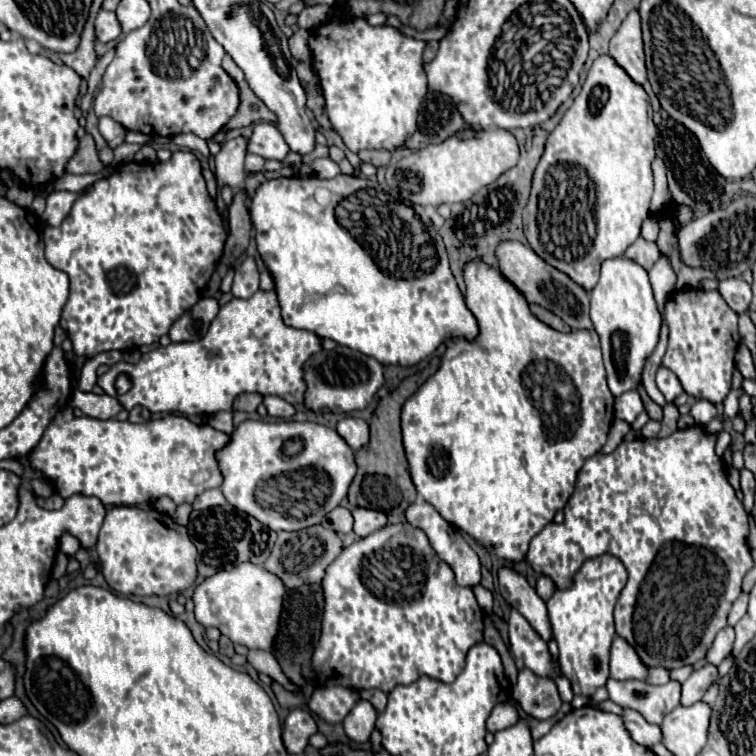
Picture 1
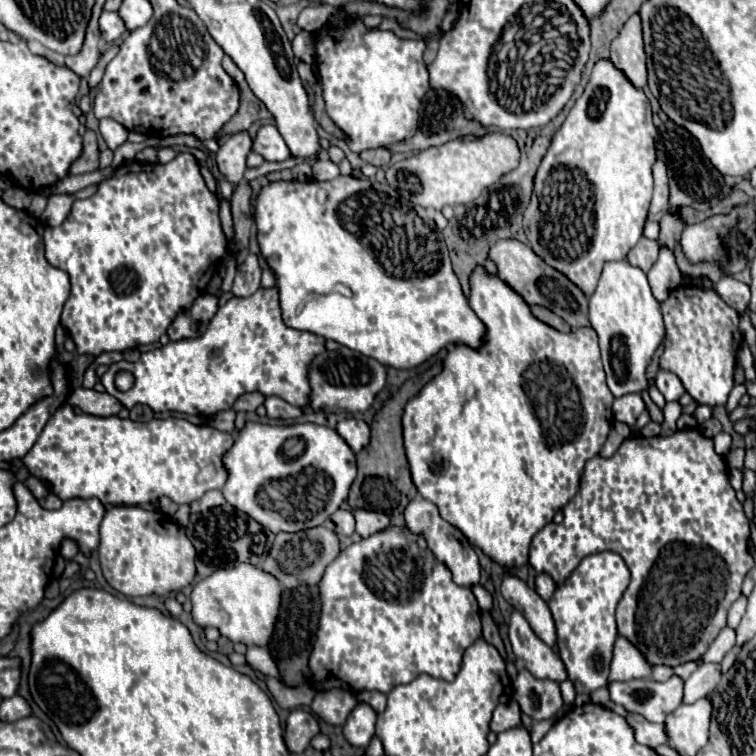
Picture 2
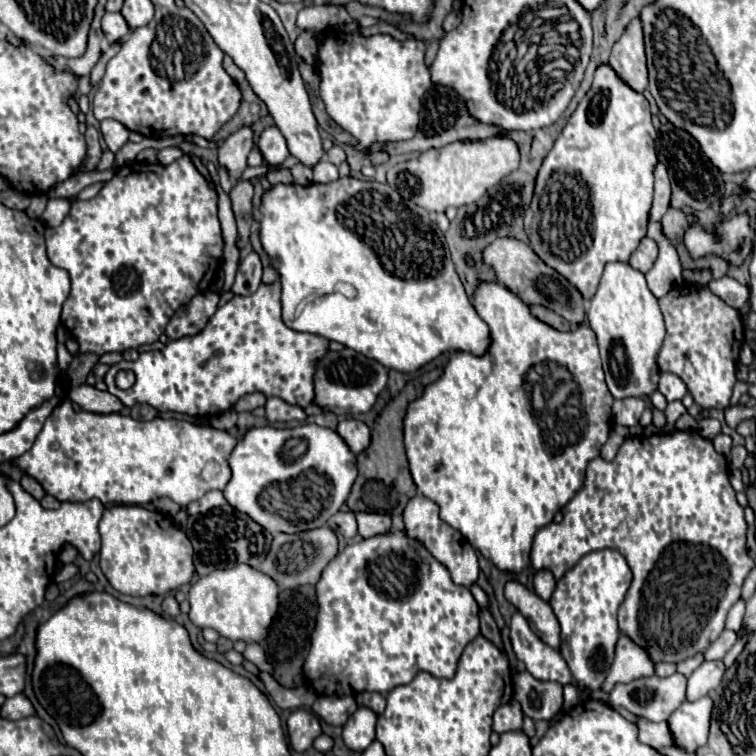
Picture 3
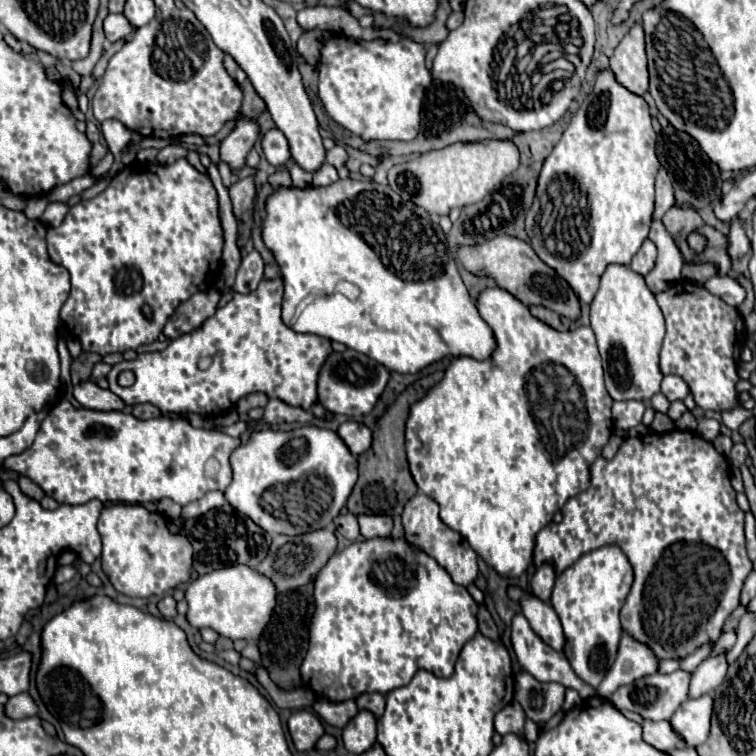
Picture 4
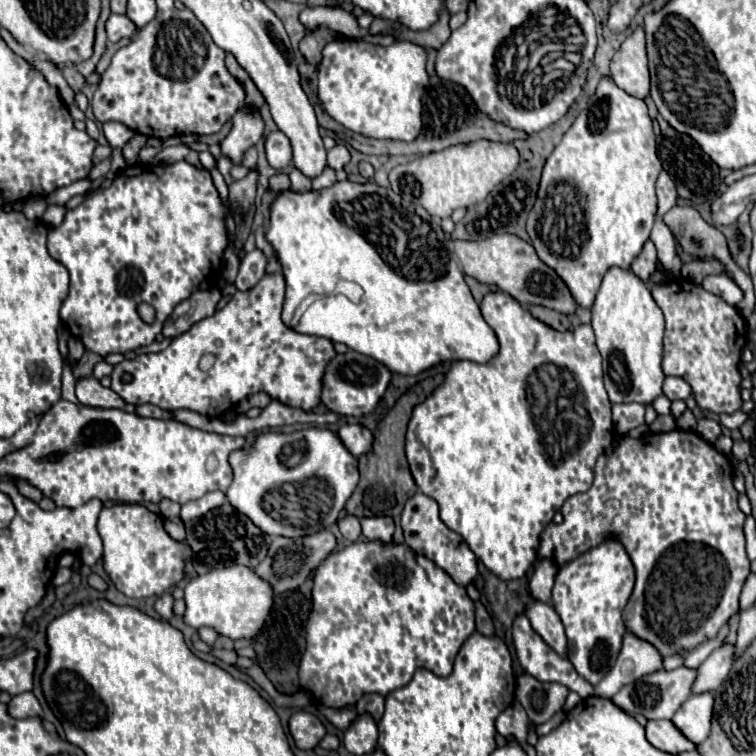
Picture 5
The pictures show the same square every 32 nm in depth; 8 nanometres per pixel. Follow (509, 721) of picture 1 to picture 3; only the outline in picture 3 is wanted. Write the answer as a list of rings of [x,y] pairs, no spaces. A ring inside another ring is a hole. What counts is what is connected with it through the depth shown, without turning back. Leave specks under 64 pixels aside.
[[[516,700],[500,706],[494,712],[494,722],[492,722],[494,732],[502,734],[502,732],[510,732],[510,730],[520,730],[520,728],[522,728],[522,710]]]

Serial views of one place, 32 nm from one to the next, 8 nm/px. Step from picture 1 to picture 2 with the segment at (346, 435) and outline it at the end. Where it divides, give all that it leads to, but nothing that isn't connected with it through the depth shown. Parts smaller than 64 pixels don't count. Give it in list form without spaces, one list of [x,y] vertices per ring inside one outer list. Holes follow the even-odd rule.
[[[344,418],[344,420],[338,422],[336,430],[354,452],[360,452],[370,440],[370,428],[368,428],[368,424],[364,420]]]

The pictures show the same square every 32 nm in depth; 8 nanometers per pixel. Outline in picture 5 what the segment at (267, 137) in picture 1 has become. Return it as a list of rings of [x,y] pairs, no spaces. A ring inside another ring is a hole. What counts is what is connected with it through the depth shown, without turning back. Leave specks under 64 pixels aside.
[[[274,130],[274,132],[268,134],[268,138],[264,142],[264,148],[266,148],[266,158],[268,158],[272,168],[284,170],[284,168],[290,166],[290,162],[292,162],[290,142],[280,130]]]

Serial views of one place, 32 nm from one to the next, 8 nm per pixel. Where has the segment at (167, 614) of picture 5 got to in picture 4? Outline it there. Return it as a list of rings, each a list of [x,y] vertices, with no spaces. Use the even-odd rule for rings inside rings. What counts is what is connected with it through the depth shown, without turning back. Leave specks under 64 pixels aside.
[[[166,594],[164,600],[160,600],[158,608],[160,608],[160,612],[162,612],[166,618],[174,618],[174,616],[178,614],[178,610],[176,610],[176,600],[174,600],[170,594]]]

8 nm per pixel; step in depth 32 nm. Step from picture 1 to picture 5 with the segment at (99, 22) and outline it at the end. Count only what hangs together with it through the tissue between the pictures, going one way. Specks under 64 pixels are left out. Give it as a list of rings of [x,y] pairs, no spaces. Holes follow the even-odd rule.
[[[110,14],[106,20],[106,34],[110,42],[118,42],[120,38],[130,38],[136,32],[136,26],[128,20],[128,16]]]

